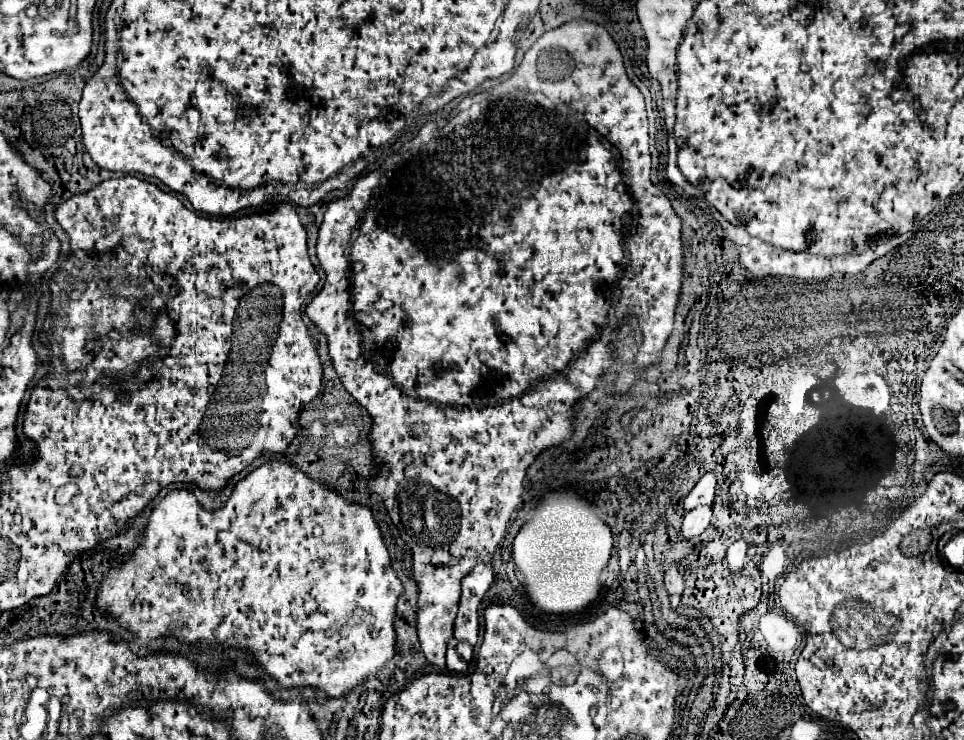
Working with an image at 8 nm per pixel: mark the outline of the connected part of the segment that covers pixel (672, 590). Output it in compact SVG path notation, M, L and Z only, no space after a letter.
M672 565L668 571L666 571L666 577L664 577L664 587L668 591L668 595L682 595L684 591L684 581L682 581L682 571L678 565Z

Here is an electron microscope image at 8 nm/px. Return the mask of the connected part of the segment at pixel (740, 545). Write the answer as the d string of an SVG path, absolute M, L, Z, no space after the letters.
M734 541L728 551L726 551L726 561L728 561L728 567L732 573L740 573L746 565L746 541Z

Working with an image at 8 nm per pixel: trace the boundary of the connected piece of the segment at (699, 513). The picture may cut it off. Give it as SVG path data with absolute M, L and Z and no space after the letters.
M700 507L700 509L688 511L684 515L684 523L682 523L682 537L686 541L700 537L704 533L704 529L710 525L710 515L712 515L710 507Z

